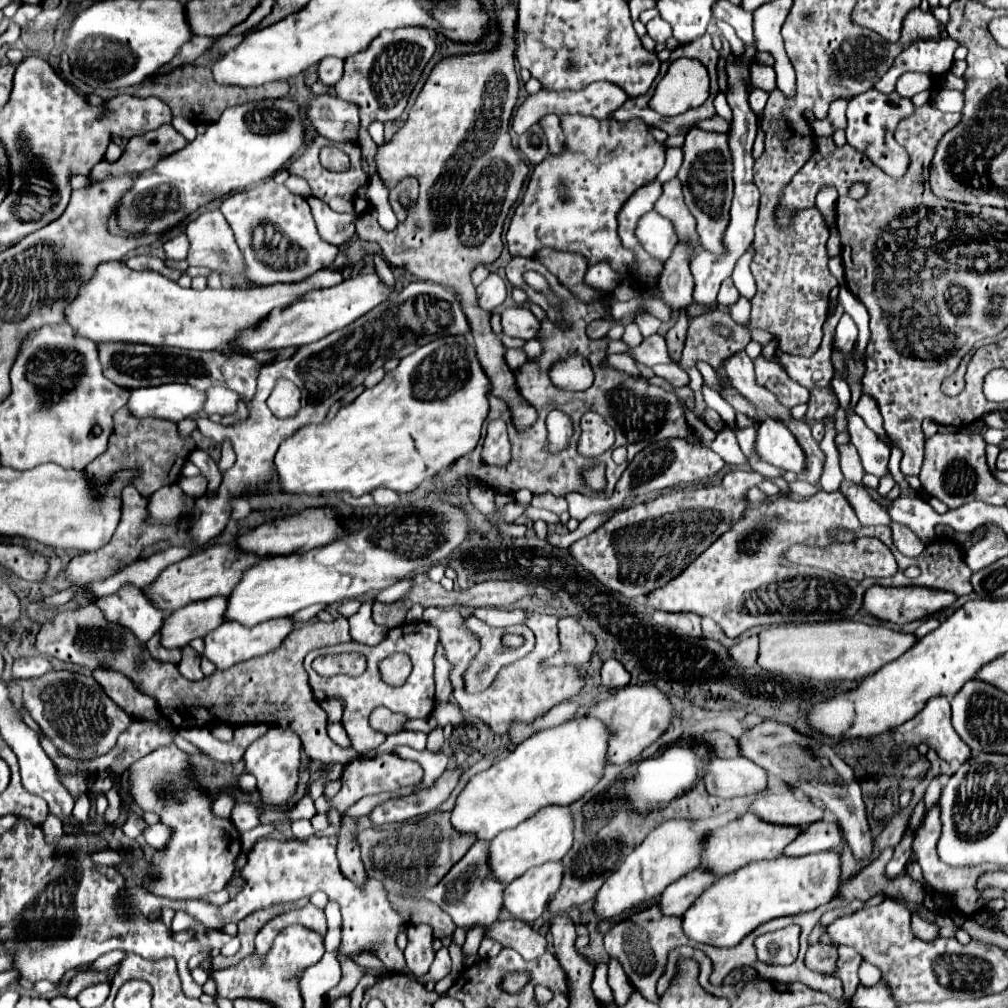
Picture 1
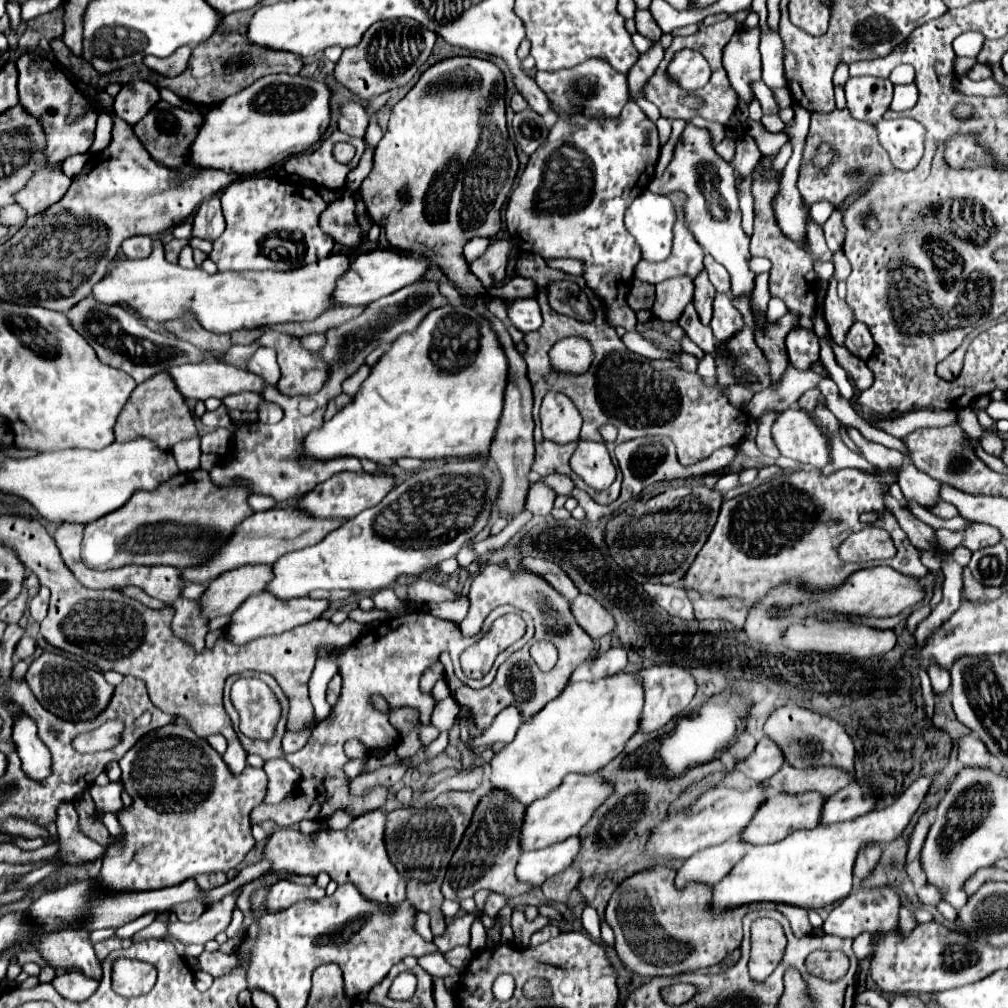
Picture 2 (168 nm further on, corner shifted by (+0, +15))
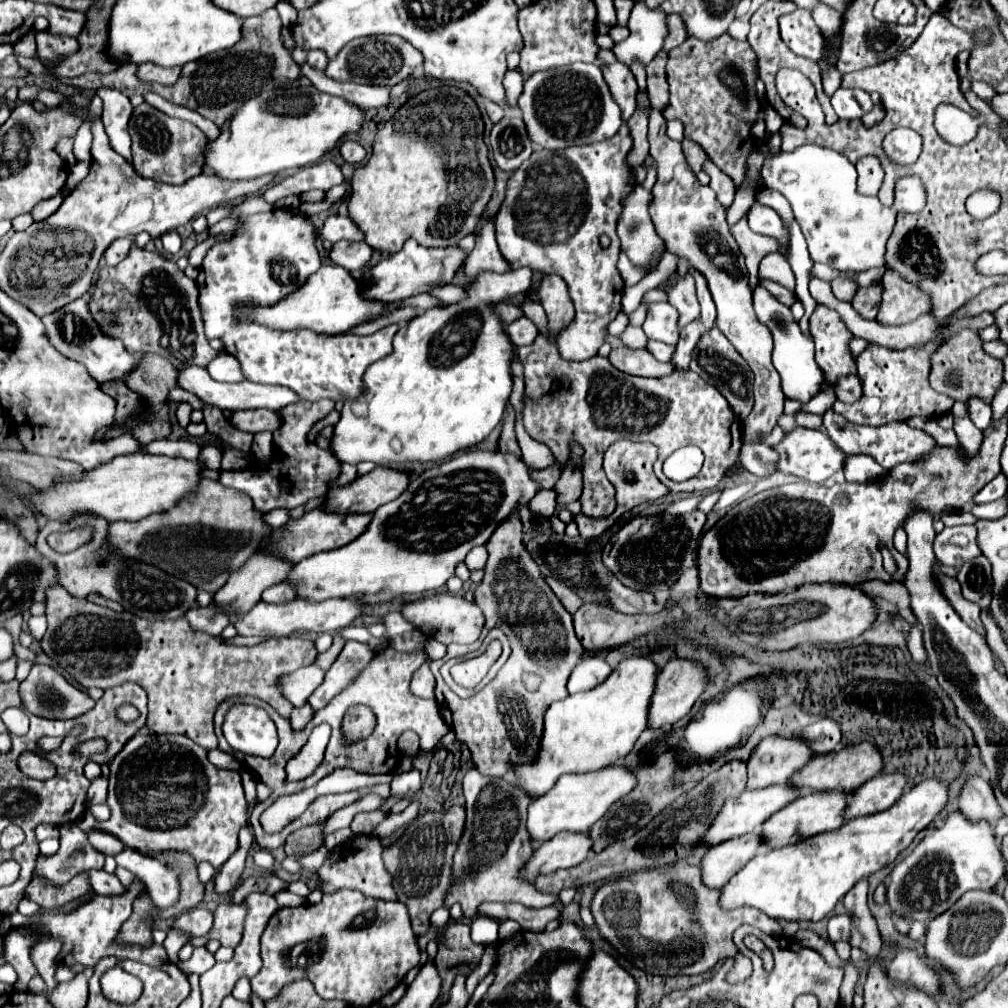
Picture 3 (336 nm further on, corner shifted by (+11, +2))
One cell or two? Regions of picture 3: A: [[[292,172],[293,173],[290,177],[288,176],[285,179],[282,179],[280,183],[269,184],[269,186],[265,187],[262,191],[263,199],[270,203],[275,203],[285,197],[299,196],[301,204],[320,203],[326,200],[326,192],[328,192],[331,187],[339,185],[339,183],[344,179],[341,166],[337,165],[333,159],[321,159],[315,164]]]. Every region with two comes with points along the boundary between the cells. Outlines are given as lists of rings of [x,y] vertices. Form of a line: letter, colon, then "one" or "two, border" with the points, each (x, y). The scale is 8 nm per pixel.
A: two, border (325, 192), (321, 189), (310, 189), (302, 191), (298, 195)

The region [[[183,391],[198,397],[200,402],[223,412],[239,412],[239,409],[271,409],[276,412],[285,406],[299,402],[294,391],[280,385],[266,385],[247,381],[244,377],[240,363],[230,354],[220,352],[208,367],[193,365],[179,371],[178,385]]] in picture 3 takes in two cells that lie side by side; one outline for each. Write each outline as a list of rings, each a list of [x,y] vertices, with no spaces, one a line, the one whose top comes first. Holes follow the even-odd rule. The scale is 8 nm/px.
[[[220,352],[207,367],[210,377],[218,382],[238,383],[247,381],[240,363],[230,354]]]
[[[193,365],[179,371],[178,385],[183,391],[198,397],[200,402],[223,412],[239,412],[239,409],[271,409],[276,412],[285,406],[299,402],[298,396],[294,391],[281,387],[280,385],[266,385],[254,383],[252,381],[241,381],[238,383],[218,382],[208,373],[207,368]]]

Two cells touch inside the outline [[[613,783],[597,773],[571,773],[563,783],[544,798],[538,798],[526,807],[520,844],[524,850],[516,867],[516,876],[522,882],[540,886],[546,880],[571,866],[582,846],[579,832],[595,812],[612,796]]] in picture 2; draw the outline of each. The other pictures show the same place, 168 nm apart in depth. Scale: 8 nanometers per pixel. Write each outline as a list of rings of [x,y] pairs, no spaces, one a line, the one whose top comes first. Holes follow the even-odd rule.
[[[571,773],[565,777],[563,783],[555,791],[547,794],[544,798],[538,798],[526,807],[523,827],[521,827],[520,832],[522,850],[525,852],[539,850],[547,845],[555,844],[555,841],[566,840],[569,836],[578,835],[580,830],[585,827],[585,824],[595,815],[597,809],[602,806],[603,802],[612,796],[612,789],[613,783],[603,780],[597,773]]]
[[[579,835],[529,852],[523,851],[516,867],[516,876],[522,882],[540,886],[546,880],[571,866],[582,846]]]

